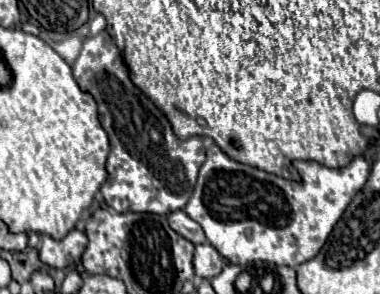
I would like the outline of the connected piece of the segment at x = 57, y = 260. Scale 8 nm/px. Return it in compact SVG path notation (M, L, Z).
M72 229L62 241L54 241L48 235L42 235L40 241L42 241L42 247L38 251L40 261L54 269L66 269L68 265L76 263L88 245L84 231L78 229Z

